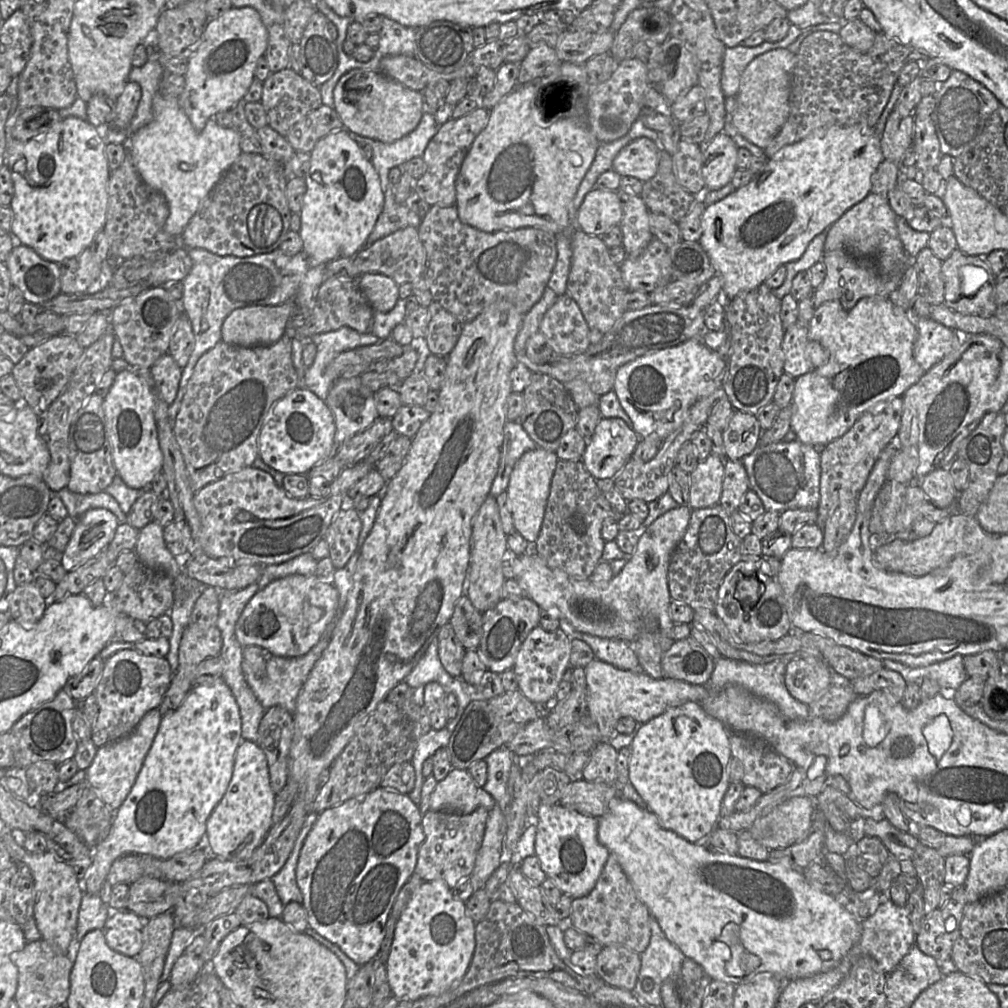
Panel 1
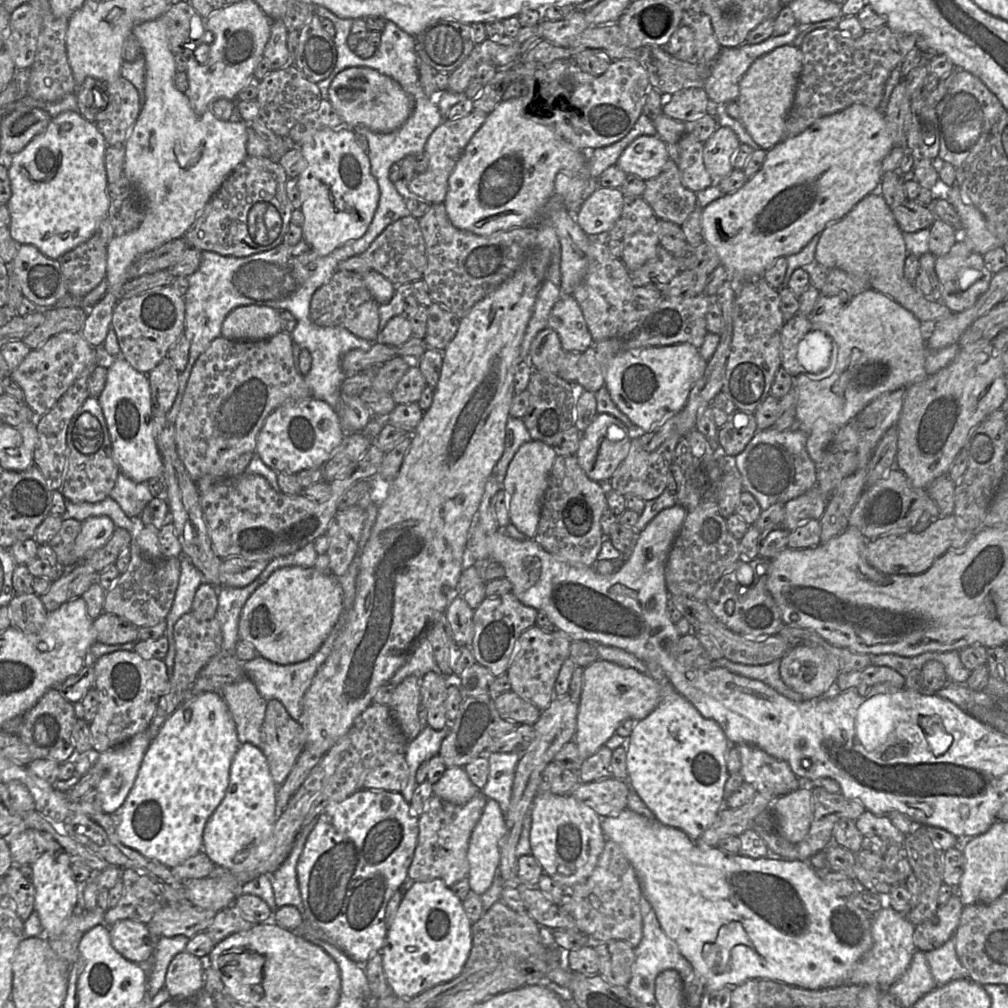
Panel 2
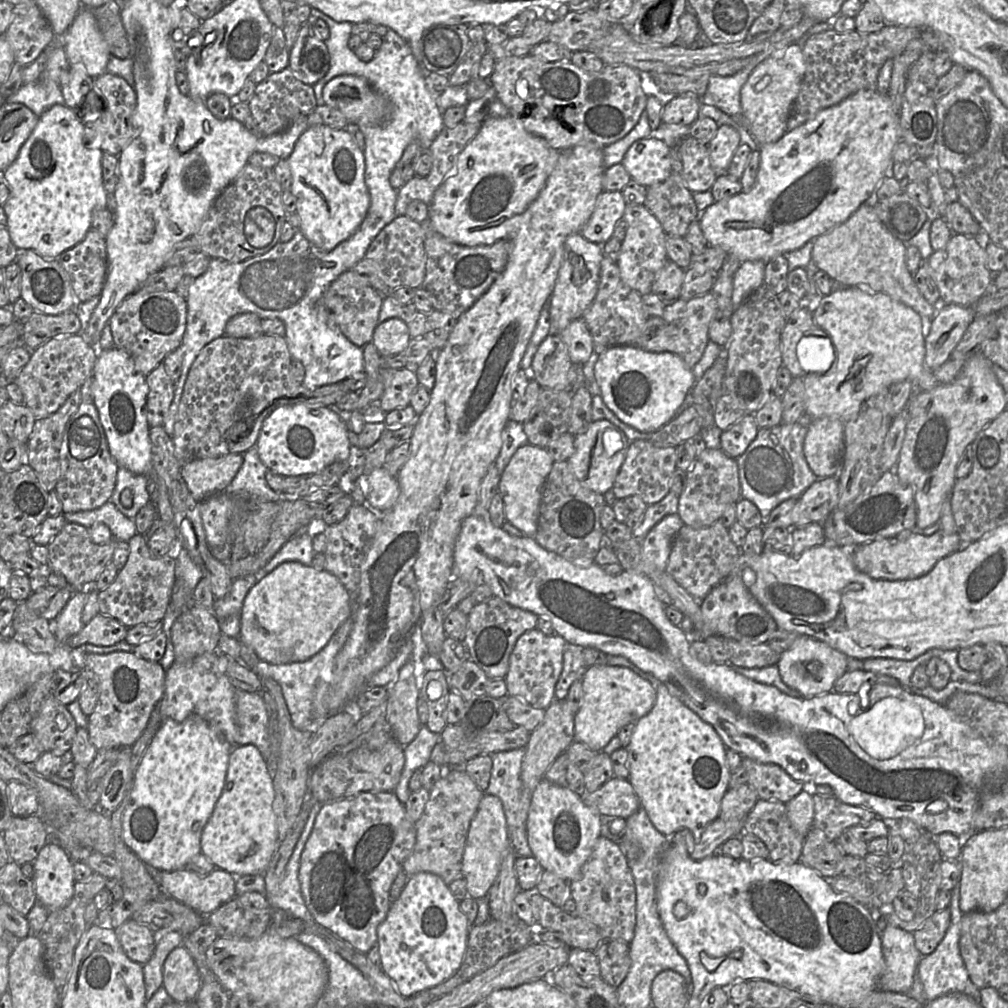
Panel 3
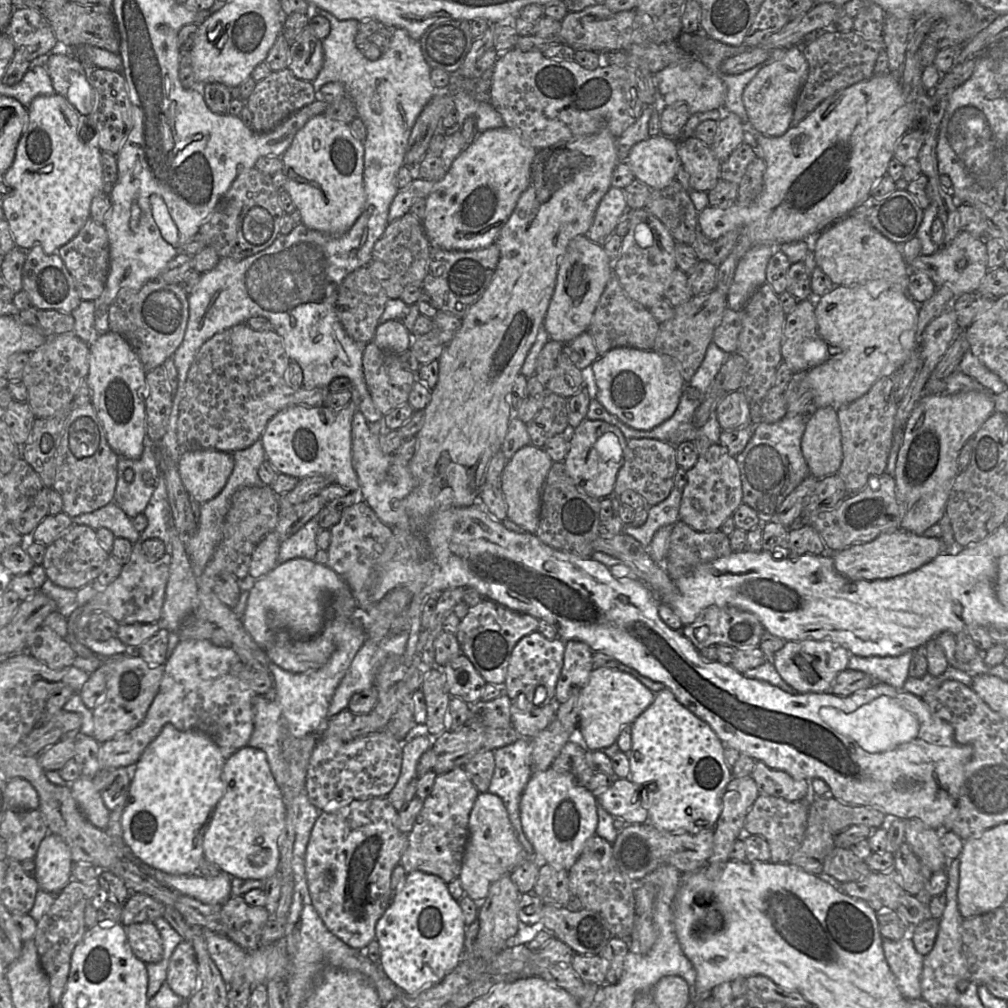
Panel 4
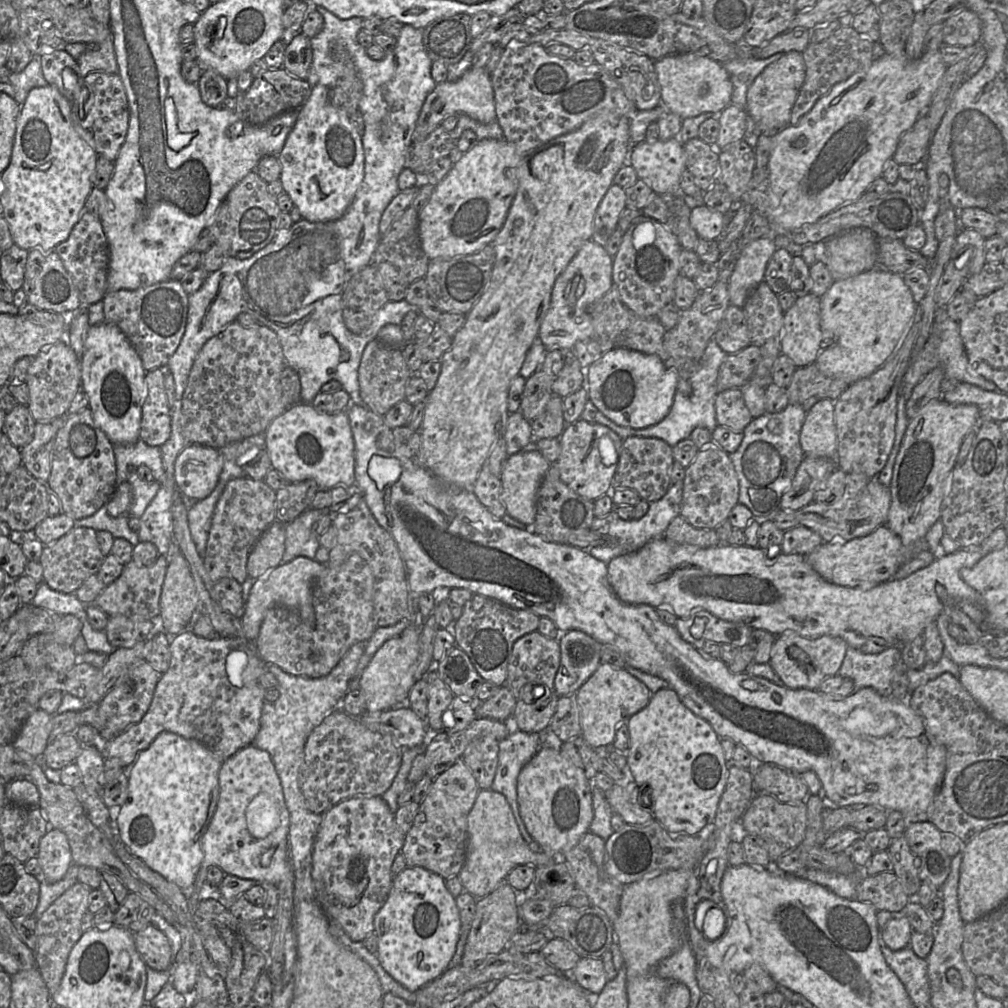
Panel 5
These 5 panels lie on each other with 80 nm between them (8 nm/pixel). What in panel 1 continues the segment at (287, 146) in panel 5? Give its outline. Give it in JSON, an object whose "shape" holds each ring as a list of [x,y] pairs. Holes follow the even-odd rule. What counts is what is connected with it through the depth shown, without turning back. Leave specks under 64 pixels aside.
{"shape":[[[343,128],[316,143],[310,152],[310,168],[304,179],[306,192],[300,211],[299,235],[309,266],[325,265],[340,257],[354,257],[365,247],[384,205],[380,179],[371,161]]]}

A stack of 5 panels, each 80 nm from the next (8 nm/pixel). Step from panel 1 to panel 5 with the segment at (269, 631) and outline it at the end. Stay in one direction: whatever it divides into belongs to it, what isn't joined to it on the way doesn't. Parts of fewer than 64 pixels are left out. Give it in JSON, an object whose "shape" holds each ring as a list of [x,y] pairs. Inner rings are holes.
{"shape":[[[296,557],[290,562],[280,564],[266,575],[257,578],[251,588],[245,604],[244,614],[241,618],[245,638],[255,642],[259,635],[265,613],[275,606],[283,606],[296,611],[304,622],[314,625],[313,586],[325,568],[326,564],[318,563],[314,559]]]}

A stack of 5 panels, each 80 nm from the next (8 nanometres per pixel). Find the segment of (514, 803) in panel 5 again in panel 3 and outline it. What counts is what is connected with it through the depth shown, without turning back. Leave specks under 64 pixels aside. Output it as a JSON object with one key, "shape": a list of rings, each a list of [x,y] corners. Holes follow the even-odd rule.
{"shape":[[[526,747],[500,751],[490,754],[492,759],[492,769],[490,781],[484,794],[497,796],[503,805],[503,810],[507,823],[508,837],[511,848],[517,857],[531,857],[532,851],[528,845],[526,822],[528,810],[531,802],[531,792],[529,792],[521,781],[521,764],[525,755]]]}

